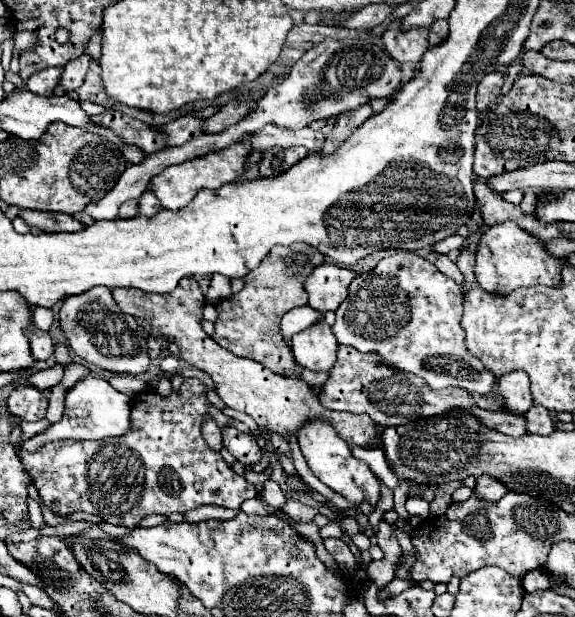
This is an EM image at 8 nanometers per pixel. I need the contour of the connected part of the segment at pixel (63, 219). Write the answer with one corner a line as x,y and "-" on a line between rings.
19,210
17,216
23,218
31,228
39,228
43,232
77,232
85,228
81,222
73,220
67,214
41,214
37,210

